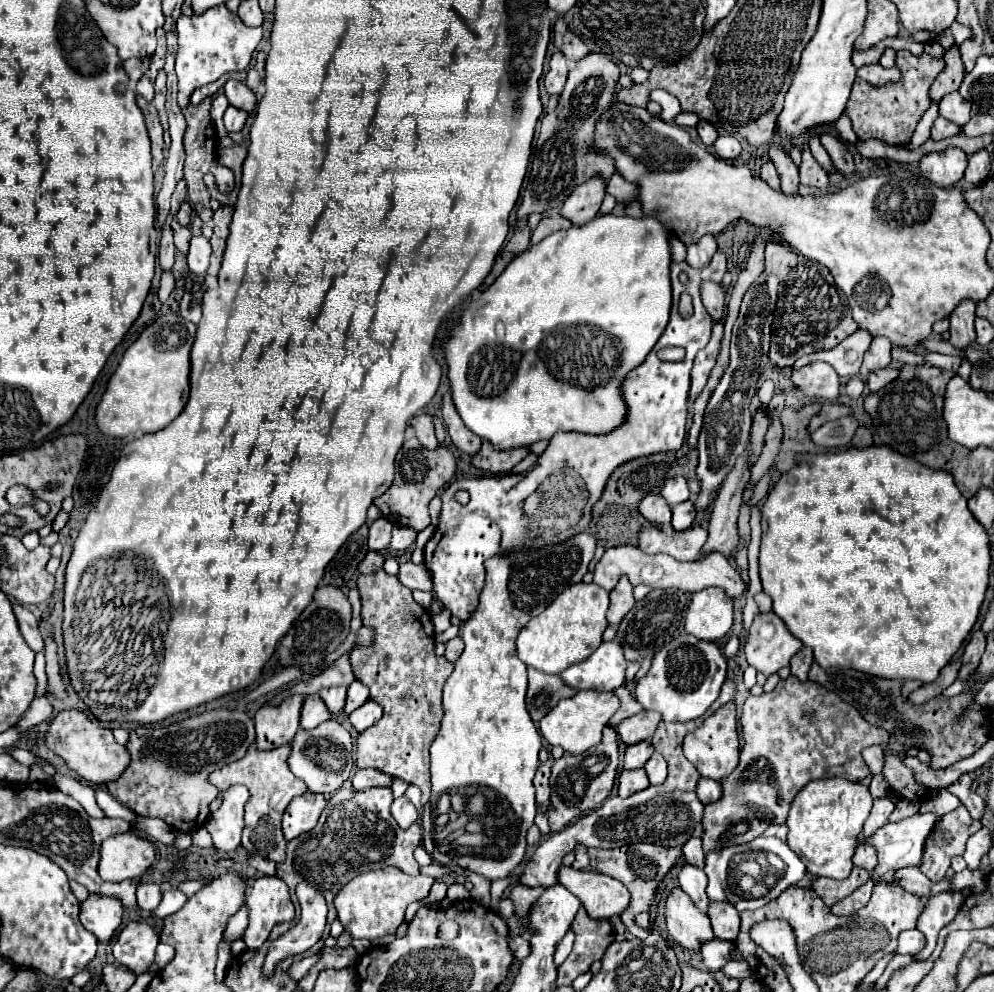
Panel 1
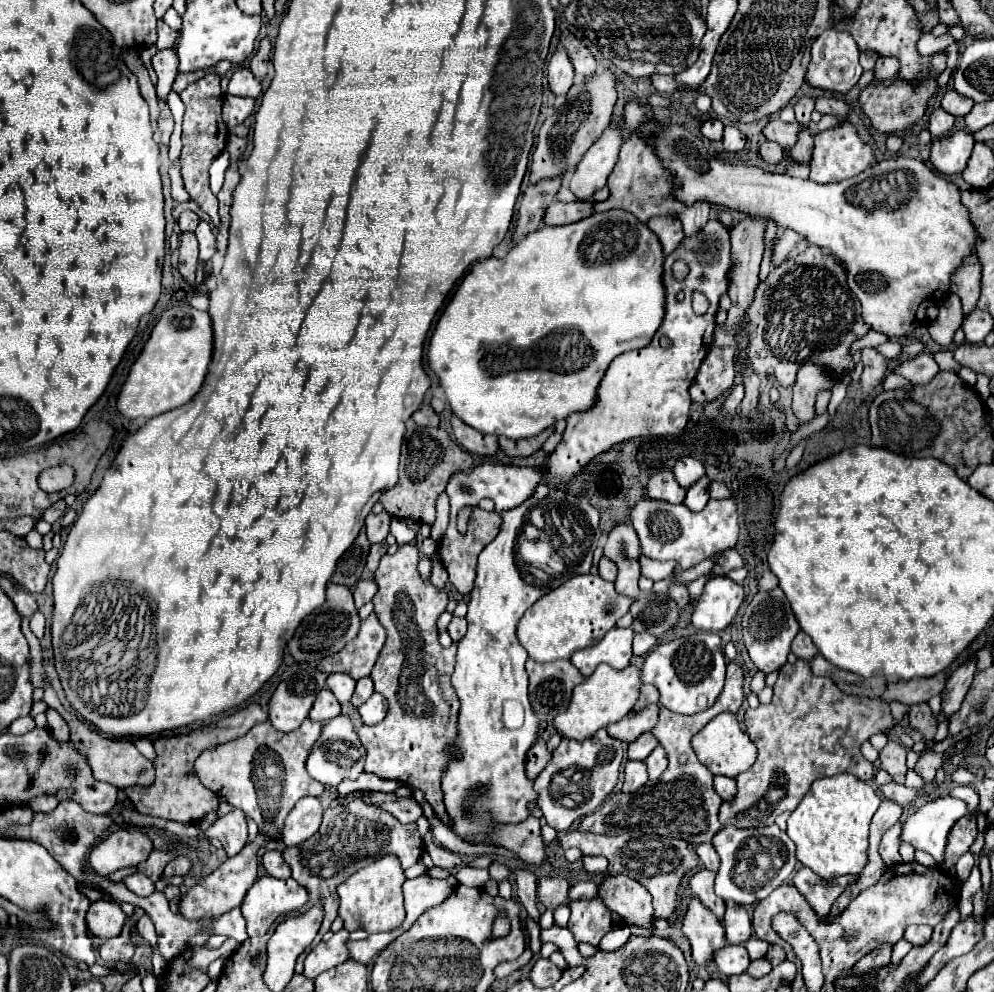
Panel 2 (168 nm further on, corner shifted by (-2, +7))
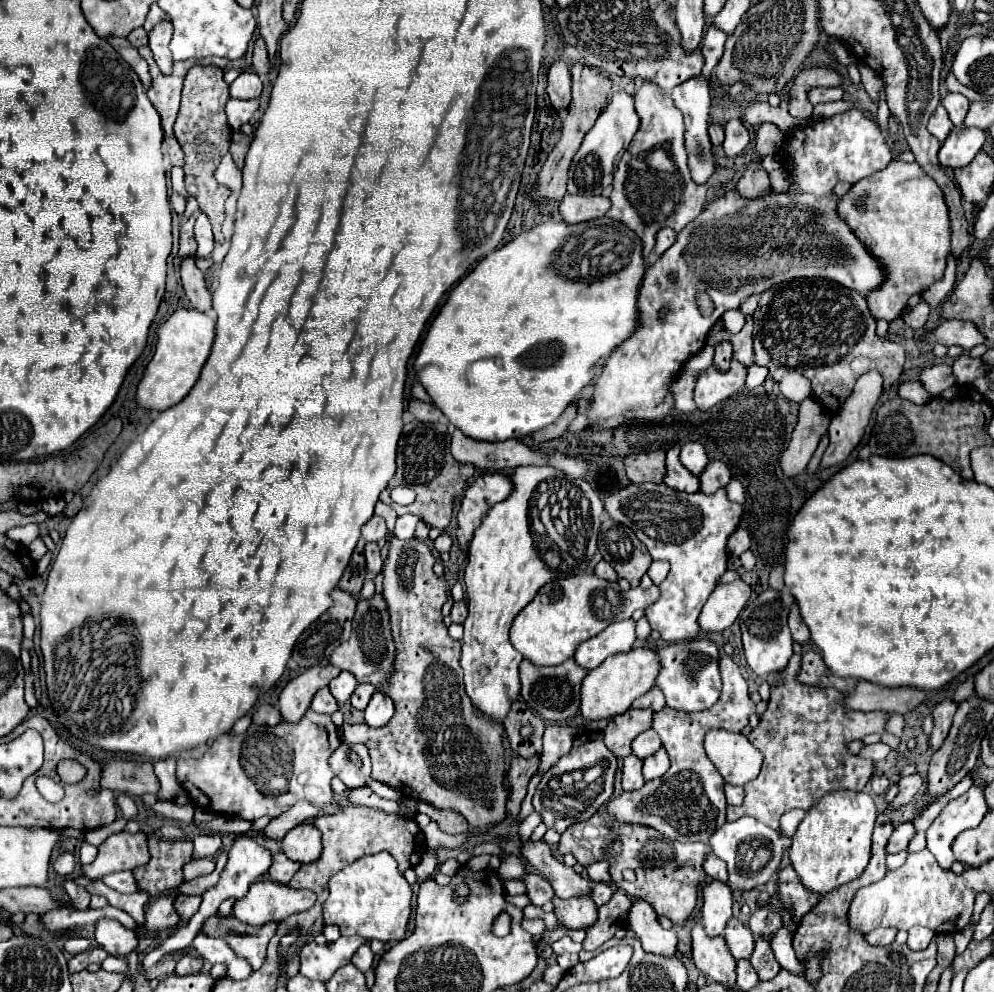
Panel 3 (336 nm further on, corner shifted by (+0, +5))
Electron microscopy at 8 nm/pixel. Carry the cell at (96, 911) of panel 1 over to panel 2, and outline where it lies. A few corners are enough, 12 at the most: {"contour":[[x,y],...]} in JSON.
{"contour":[[97,900],[87,912],[95,938],[121,934],[125,912],[119,904]]}

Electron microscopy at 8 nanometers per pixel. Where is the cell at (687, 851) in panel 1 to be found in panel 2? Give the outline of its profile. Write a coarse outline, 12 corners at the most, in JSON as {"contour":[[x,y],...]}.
{"contour":[[699,844],[701,866],[717,872],[719,854],[713,844]]}

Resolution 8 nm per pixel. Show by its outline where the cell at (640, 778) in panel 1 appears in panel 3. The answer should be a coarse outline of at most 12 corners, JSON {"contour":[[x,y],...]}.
{"contour":[[633,754],[623,760],[623,790],[645,784],[643,760]]}

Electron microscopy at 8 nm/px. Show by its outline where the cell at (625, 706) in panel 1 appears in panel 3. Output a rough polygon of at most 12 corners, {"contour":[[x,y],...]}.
{"contour":[[653,686],[633,702],[633,708],[661,710],[663,692]]}

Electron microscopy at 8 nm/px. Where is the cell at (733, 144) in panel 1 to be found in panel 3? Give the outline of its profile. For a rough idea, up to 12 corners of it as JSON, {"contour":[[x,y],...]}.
{"contour":[[741,120],[725,124],[725,154],[737,156],[749,144]]}

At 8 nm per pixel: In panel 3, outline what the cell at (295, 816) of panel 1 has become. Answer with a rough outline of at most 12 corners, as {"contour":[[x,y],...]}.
{"contour":[[311,822],[283,838],[283,852],[295,862],[315,862],[321,834]]}

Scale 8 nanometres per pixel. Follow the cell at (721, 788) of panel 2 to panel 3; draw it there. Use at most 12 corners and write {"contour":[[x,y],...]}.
{"contour":[[725,784],[727,804],[743,802],[743,788]]}

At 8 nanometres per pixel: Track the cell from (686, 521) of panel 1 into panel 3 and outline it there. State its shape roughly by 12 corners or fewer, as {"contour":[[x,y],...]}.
{"contour":[[709,462],[699,490],[715,494],[731,480],[723,462]]}

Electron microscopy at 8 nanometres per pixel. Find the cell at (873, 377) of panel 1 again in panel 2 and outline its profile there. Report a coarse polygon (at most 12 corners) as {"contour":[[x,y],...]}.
{"contour":[[931,354],[903,360],[895,372],[913,384],[927,384],[939,372]]}

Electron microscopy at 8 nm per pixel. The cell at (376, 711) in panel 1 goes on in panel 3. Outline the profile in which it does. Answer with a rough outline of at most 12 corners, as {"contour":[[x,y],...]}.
{"contour":[[375,692],[365,708],[365,722],[381,728],[391,720],[393,700]]}

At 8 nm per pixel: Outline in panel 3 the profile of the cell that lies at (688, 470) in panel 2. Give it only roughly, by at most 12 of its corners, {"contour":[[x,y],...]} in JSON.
{"contour":[[687,442],[681,462],[699,476],[709,464],[703,444]]}

